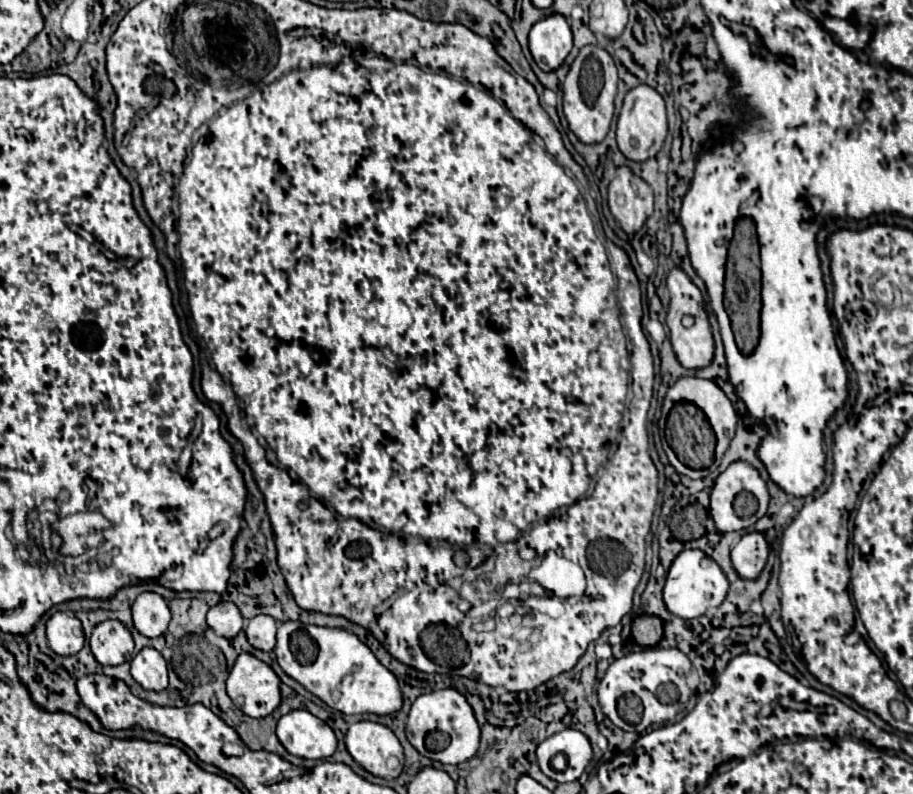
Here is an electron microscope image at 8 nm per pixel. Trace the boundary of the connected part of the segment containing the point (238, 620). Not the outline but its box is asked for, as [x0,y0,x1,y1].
[208,602,244,640]

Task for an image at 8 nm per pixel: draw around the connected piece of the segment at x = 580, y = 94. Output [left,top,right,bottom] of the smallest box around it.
[564,46,618,144]

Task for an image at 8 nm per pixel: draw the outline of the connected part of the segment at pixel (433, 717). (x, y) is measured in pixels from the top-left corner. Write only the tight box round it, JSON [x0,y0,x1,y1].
[406,688,480,764]

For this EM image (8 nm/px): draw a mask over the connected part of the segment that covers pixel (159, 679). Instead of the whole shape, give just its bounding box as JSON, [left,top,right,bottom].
[130,648,168,692]

